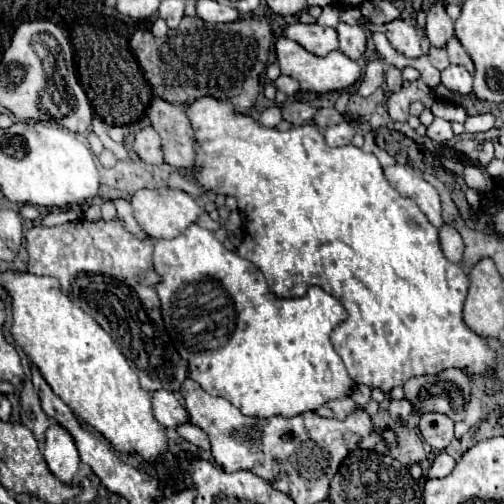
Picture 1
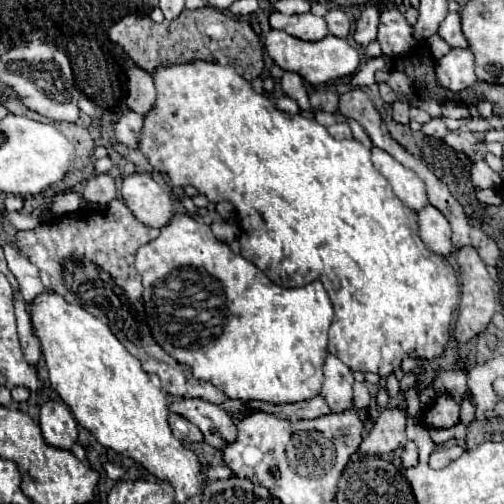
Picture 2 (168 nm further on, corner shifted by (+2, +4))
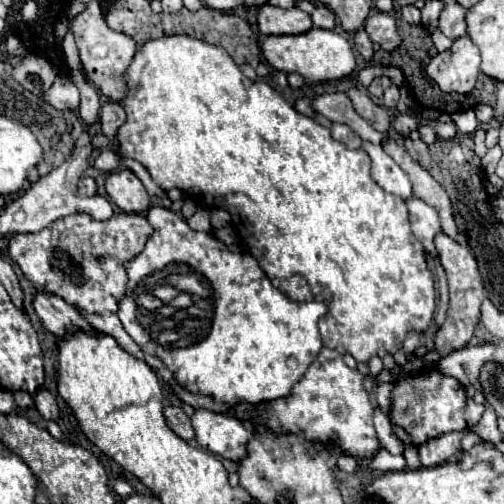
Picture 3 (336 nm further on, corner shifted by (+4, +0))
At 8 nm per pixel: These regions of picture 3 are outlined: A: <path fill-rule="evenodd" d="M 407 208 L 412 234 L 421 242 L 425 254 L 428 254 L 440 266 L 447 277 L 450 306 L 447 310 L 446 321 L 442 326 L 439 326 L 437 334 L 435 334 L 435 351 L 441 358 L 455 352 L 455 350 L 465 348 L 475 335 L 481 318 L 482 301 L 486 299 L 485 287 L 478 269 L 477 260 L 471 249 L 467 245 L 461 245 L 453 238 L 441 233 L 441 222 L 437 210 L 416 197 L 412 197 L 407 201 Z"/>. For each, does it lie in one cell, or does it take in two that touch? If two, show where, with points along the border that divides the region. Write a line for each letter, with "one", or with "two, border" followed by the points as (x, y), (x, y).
A: two, border (440, 233), (434, 239), (438, 263)

